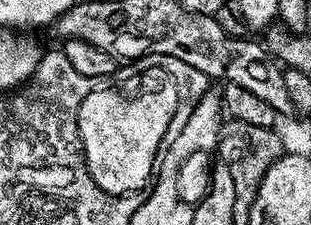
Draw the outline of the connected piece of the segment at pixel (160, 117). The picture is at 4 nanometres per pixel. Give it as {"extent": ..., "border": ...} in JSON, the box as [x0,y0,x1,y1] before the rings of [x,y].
{"extent":[79,61,193,195],"border":[[[178,61],[168,64],[168,67],[153,68],[148,75],[135,75],[120,87],[92,89],[79,107],[83,160],[101,190],[115,195],[133,195],[148,186],[182,93],[193,86],[189,77],[184,78],[183,83],[179,80],[179,74],[185,71],[184,64]]]}

